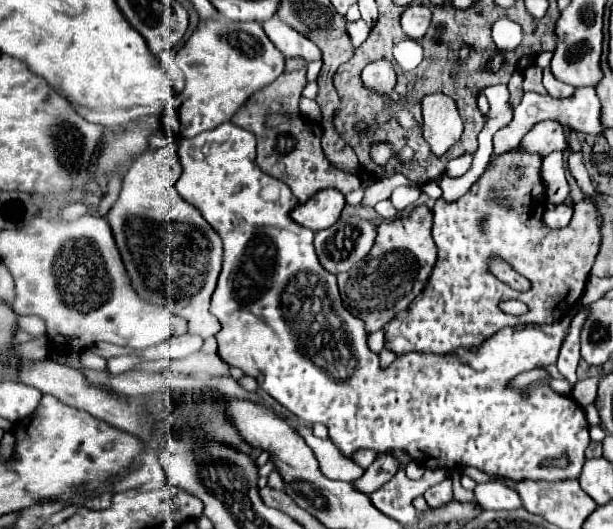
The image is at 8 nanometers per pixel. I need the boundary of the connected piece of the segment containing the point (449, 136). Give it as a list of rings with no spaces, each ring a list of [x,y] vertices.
[[[447,94],[423,98],[423,136],[435,156],[443,156],[463,134],[463,122],[455,102]]]

